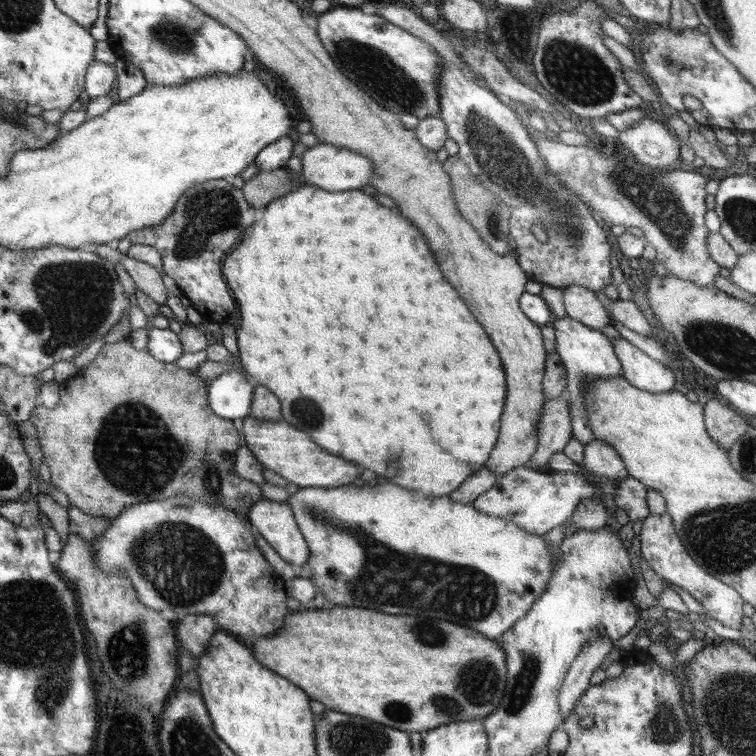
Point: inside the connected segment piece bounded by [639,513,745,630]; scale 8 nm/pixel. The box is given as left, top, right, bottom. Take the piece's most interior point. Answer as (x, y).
(662, 549)

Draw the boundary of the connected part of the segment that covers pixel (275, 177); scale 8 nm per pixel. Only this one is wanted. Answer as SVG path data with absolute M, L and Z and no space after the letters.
M281 167L273 171L260 171L252 179L245 182L242 186L242 192L245 199L254 208L263 210L274 199L284 196L298 186L293 180L290 180L284 167Z

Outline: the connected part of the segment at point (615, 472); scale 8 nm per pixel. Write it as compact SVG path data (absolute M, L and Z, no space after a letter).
M600 440L584 445L584 461L581 466L603 480L620 480L627 478L625 462L619 453Z

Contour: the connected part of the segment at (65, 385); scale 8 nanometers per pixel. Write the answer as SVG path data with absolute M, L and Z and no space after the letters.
M129 338L118 342L105 344L96 355L94 360L86 367L82 368L78 374L60 383L60 400L53 409L43 407L42 404L34 407L30 415L30 422L37 428L37 438L42 446L46 464L52 475L52 488L62 491L68 496L70 506L77 506L81 511L90 517L108 517L110 520L117 518L128 507L143 502L164 500L176 495L188 495L192 499L202 501L209 505L226 505L236 513L246 517L250 508L264 499L262 490L258 484L250 480L243 480L237 471L234 471L234 454L241 449L245 436L242 430L236 428L234 420L226 420L225 417L218 416L209 404L208 385L194 375L192 370L187 370L176 365L158 360L150 355L148 349L137 350Z

